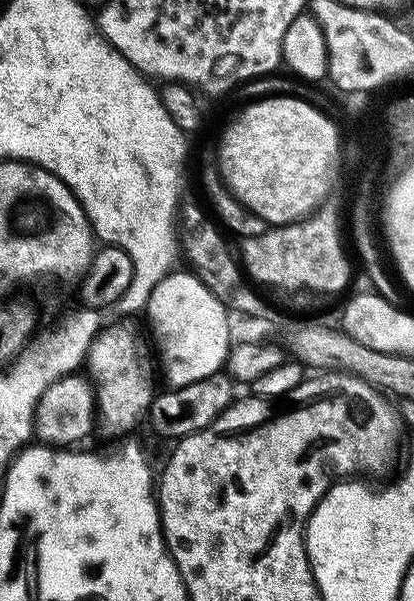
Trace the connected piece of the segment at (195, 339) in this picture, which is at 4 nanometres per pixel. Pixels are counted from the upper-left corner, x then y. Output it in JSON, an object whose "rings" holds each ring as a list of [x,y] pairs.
{"rings":[[[172,271],[164,279],[160,279],[160,283],[156,283],[156,287],[152,291],[152,295],[146,301],[144,315],[148,317],[152,335],[156,341],[156,355],[161,359],[160,365],[165,381],[169,384],[169,388],[180,389],[190,383],[202,381],[214,373],[219,372],[229,356],[232,348],[232,340],[230,341],[230,321],[228,319],[229,312],[226,306],[220,303],[220,299],[216,299],[216,295],[212,291],[208,291],[208,287],[199,277],[194,276],[193,272],[178,273]]]}

